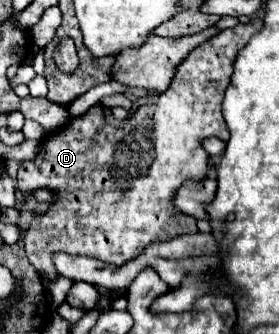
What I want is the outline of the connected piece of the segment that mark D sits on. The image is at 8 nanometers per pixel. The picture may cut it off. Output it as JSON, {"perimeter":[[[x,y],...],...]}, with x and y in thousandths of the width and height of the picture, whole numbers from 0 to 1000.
{"perimeter":[[[914,54],[885,72],[885,108],[878,72],[849,72],[842,84],[814,84],[706,138],[656,180],[656,192],[642,192],[642,210],[599,275],[563,281],[570,293],[556,311],[527,317],[527,341],[484,335],[484,347],[448,383],[384,377],[369,353],[369,323],[341,311],[312,341],[254,353],[247,371],[233,371],[211,395],[176,401],[147,425],[140,467],[125,467],[125,479],[111,485],[82,485],[61,521],[68,569],[82,575],[82,587],[104,587],[111,569],[147,557],[190,563],[204,575],[197,611],[154,647],[125,647],[104,671],[104,689],[90,689],[82,701],[97,772],[140,820],[168,832],[204,826],[183,778],[190,754],[319,766],[391,784],[405,796],[441,796],[455,778],[513,754],[541,725],[599,725],[634,707],[706,695],[706,653],[634,629],[620,593],[663,539],[713,545],[742,521],[742,455],[720,443],[720,419],[742,407],[778,407],[799,425],[821,419],[821,389],[806,389],[806,359],[792,341],[799,287],[828,246],[849,156],[935,84],[943,66]]]}

